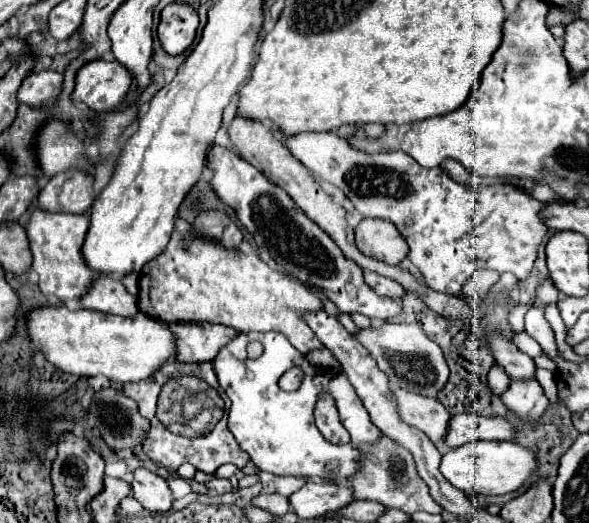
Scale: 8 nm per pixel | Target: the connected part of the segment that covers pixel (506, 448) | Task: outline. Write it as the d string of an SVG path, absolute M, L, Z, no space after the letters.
M473 441L451 449L441 459L441 475L465 495L505 495L517 491L537 469L535 455L513 441Z

